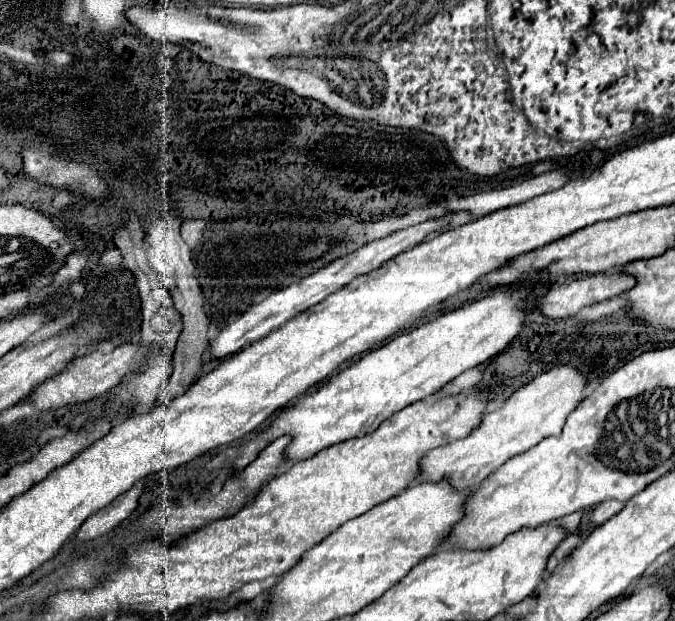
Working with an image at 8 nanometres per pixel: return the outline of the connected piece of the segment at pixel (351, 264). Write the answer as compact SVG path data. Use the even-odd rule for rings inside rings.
M427 220L427 222L421 222L421 224L417 224L417 226L411 226L411 228L405 228L405 230L397 230L397 232L393 232L393 234L387 236L387 238L373 240L373 242L365 244L363 248L359 248L359 250L353 252L353 254L347 254L347 256L343 256L343 258L333 260L329 266L313 272L311 276L307 276L307 278L303 278L303 280L299 280L299 282L295 282L295 284L291 284L291 286L287 286L287 288L281 288L281 290L271 292L263 302L253 304L239 320L235 320L233 324L229 324L229 326L225 326L225 328L221 330L221 334L217 336L217 340L211 342L211 354L213 354L215 358L223 358L223 356L235 354L237 350L249 346L249 344L255 342L255 340L261 340L261 338L267 336L271 330L275 330L275 328L279 328L283 322L291 320L297 312L307 310L309 306L313 306L313 304L321 302L323 298L327 298L329 294L337 292L341 286L349 284L355 276L367 274L367 272L375 270L381 262L397 256L399 252L403 252L403 250L407 250L407 248L411 248L411 246L415 246L415 244L419 244L419 242L423 242L429 234L433 234L435 230L439 230L441 224L443 224L441 220Z

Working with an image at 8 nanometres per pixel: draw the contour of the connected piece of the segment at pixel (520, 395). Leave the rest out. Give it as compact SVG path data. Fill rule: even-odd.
M561 364L545 374L531 380L527 386L519 388L503 408L485 414L485 420L467 438L451 442L443 448L429 452L423 460L423 474L429 480L449 478L453 488L475 490L489 474L503 466L509 458L533 448L547 436L561 432L567 416L583 402L587 388L587 378L571 364Z

